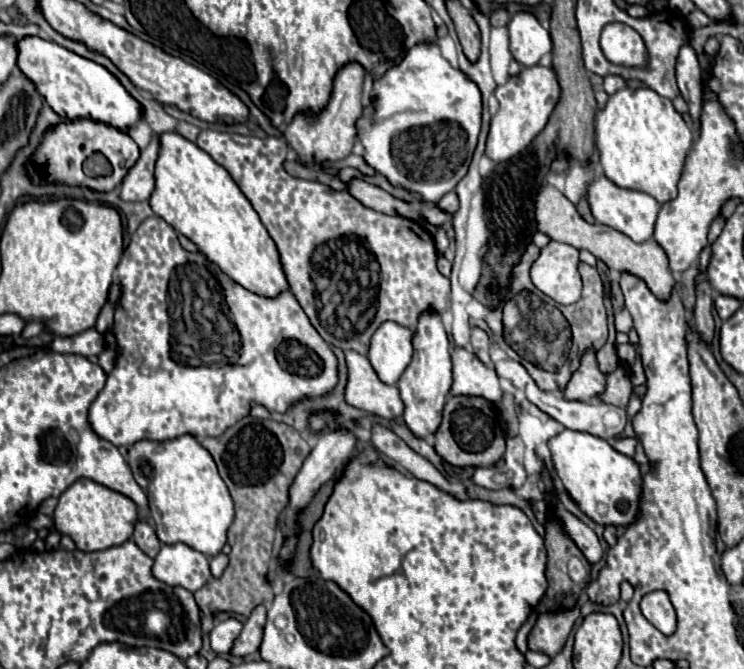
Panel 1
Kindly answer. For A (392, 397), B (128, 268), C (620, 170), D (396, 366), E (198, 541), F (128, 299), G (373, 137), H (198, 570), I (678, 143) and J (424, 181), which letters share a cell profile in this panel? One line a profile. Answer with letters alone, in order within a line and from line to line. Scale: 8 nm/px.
A
B F
C I
D
E
G J
H

